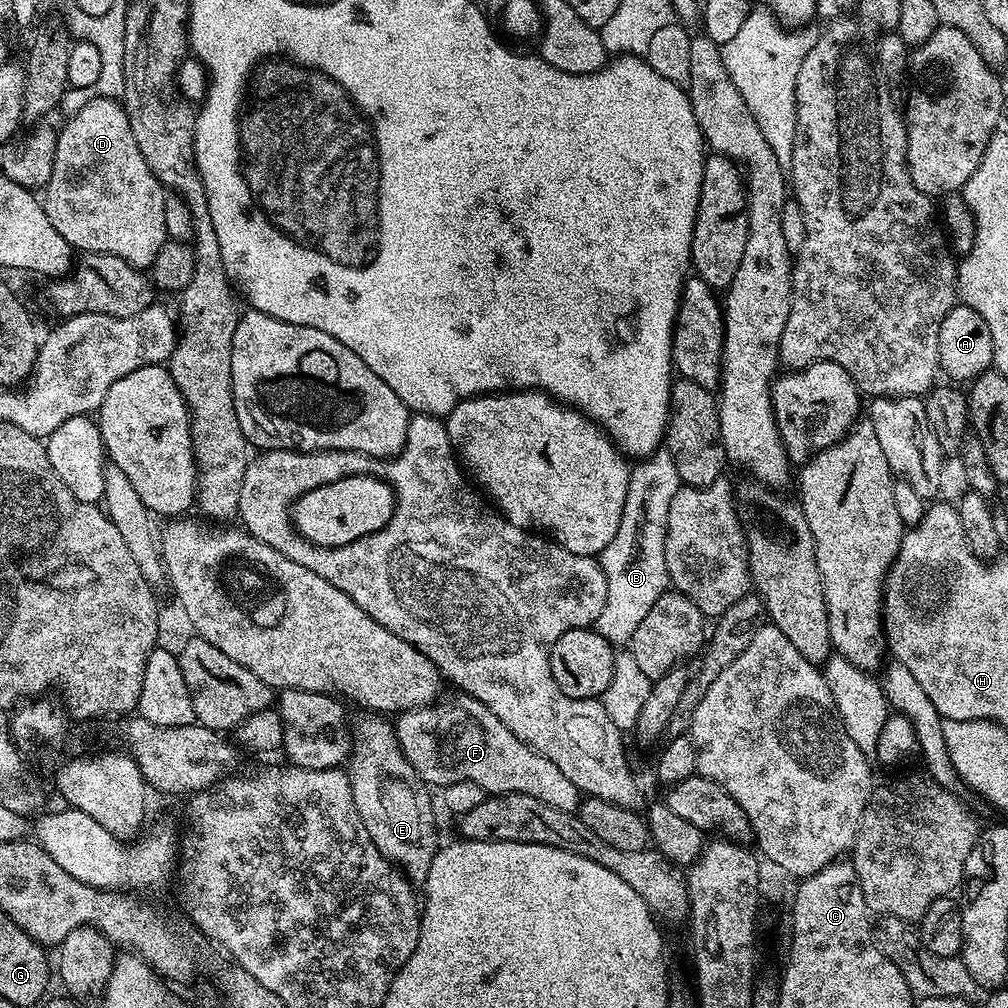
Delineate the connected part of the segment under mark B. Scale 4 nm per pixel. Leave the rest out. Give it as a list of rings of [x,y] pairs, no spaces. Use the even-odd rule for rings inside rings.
[[[665,448],[637,461],[629,471],[628,493],[622,506],[622,522],[618,522],[618,534],[614,534],[614,539],[598,557],[602,574],[606,576],[606,604],[594,627],[613,646],[624,646],[631,641],[634,630],[638,630],[651,606],[668,590],[664,542],[670,504],[681,487],[673,456]]]

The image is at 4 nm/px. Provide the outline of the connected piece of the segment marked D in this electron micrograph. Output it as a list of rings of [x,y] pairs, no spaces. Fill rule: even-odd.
[[[97,94],[93,100],[86,101],[77,110],[76,117],[73,120],[66,121],[64,129],[61,127],[57,131],[54,170],[50,174],[48,187],[43,189],[42,203],[46,210],[46,218],[50,218],[50,222],[58,230],[58,234],[62,234],[62,238],[66,238],[68,244],[71,244],[73,249],[79,250],[81,253],[114,254],[118,258],[130,262],[136,268],[148,270],[151,269],[154,258],[158,258],[158,250],[162,250],[165,240],[169,239],[168,227],[166,226],[166,206],[168,205],[166,189],[161,184],[160,179],[152,172],[146,158],[142,156],[142,150],[138,148],[138,142],[134,142],[134,134],[130,130],[130,118],[126,114],[123,103],[119,99],[103,94]]]

